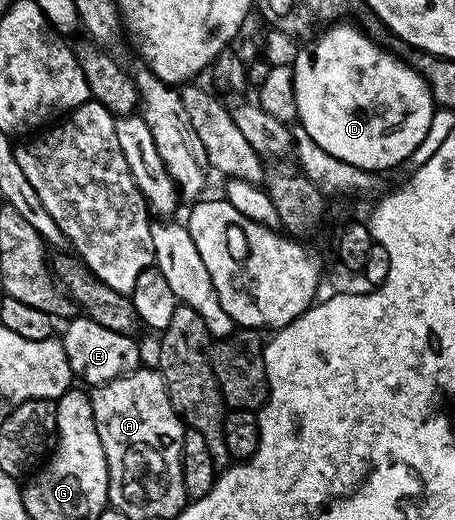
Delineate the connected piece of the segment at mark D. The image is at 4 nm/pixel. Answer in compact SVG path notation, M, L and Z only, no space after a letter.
M339 21L323 30L317 36L318 44L314 47L314 55L306 49L299 50L298 56L293 61L294 68L294 92L296 93L296 109L298 110L297 122L302 123L302 127L306 130L305 138L311 143L320 145L320 149L324 149L324 153L332 153L332 157L340 157L340 161L348 161L348 165L352 165L362 173L379 173L378 171L386 171L389 167L401 168L405 159L416 149L420 141L424 139L424 135L428 132L428 127L432 122L433 113L436 108L434 95L430 92L430 87L426 83L425 77L411 67L405 58L397 59L390 51L385 51L378 43L373 43L371 36L367 34L361 26L349 27L346 21Z

